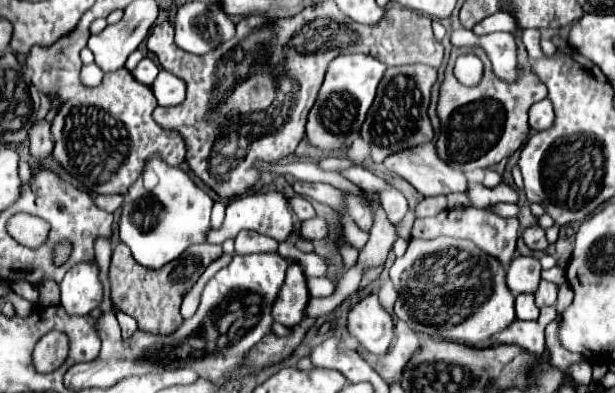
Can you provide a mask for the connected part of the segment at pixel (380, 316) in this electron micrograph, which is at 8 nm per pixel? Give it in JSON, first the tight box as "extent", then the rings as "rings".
{"extent":[347,294,393,354],"rings":[[[377,294],[365,296],[347,314],[347,332],[367,352],[385,354],[393,340],[393,320],[379,304]]]}

